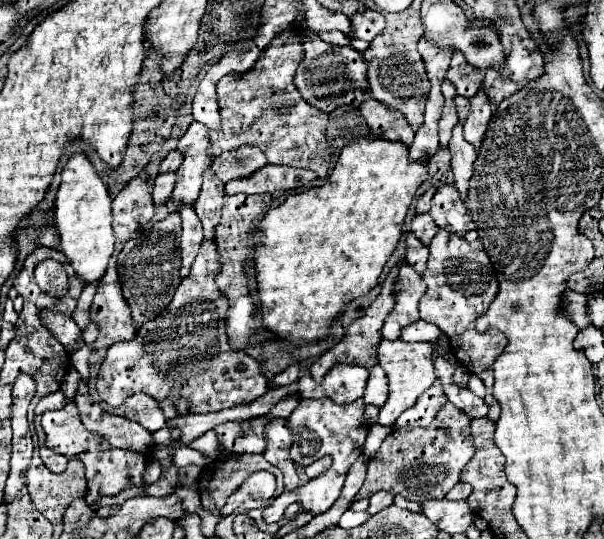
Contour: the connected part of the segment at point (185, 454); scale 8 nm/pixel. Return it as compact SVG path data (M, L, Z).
M182 445L182 447L176 447L176 449L174 449L174 453L172 453L172 463L174 463L174 467L178 467L178 469L180 469L180 467L186 467L186 465L190 465L190 463L194 463L194 465L198 465L198 467L204 467L204 465L208 463L208 459L206 459L202 453L198 453L198 451Z

